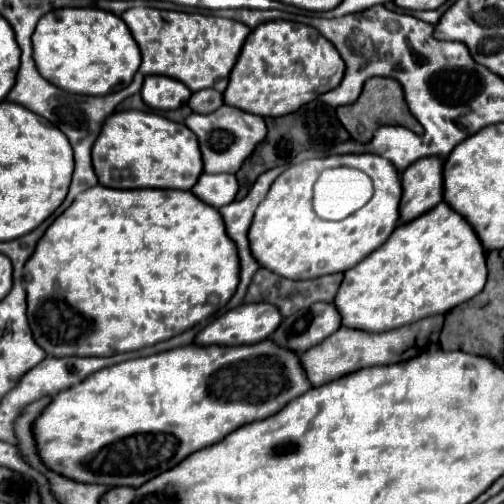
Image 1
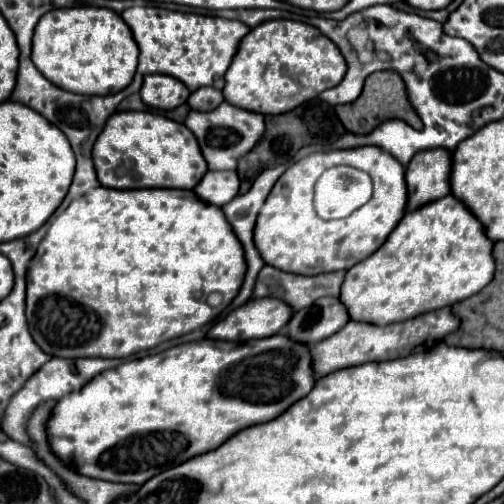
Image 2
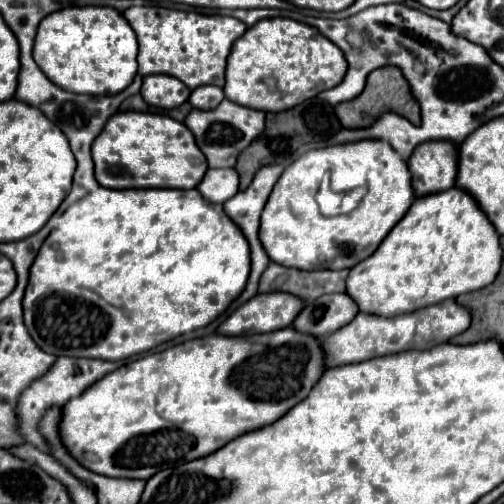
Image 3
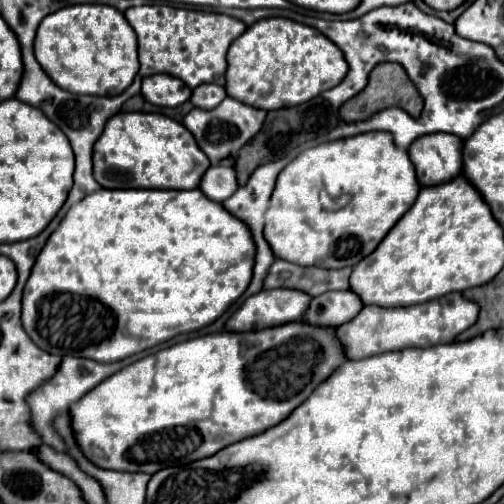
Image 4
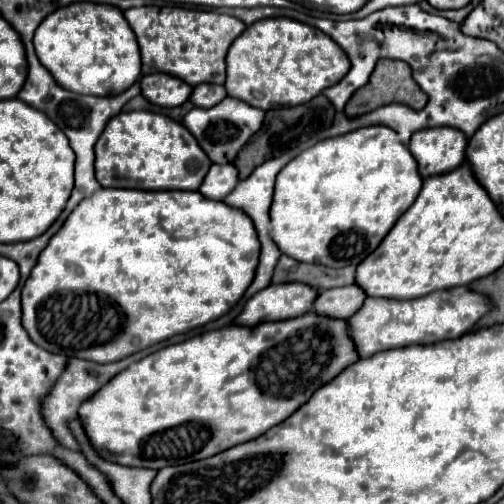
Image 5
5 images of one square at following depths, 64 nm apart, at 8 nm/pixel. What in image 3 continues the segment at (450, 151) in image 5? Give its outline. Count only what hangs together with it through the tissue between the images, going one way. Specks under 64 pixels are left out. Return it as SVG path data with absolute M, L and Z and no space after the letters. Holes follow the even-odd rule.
M420 144L408 160L412 174L414 196L422 198L428 194L438 194L454 186L458 172L458 152L452 144Z

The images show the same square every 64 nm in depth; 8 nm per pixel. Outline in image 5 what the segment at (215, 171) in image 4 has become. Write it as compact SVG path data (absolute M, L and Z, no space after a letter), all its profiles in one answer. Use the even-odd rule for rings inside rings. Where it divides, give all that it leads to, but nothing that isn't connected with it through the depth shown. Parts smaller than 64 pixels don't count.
M212 164L202 186L200 186L200 192L206 196L206 198L212 198L212 200L224 200L238 184L238 170L234 164Z

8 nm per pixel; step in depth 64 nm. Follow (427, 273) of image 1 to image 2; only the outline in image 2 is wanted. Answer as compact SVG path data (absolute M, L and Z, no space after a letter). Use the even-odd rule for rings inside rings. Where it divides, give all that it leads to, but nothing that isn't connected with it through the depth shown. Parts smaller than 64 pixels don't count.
M452 194L438 202L430 202L416 212L406 214L394 232L384 242L384 248L378 248L368 260L352 266L340 290L340 300L348 308L348 316L354 322L368 324L394 324L416 318L424 312L434 312L444 306L452 306L464 298L480 292L494 272L492 264L492 242L486 238L480 222L458 202Z

